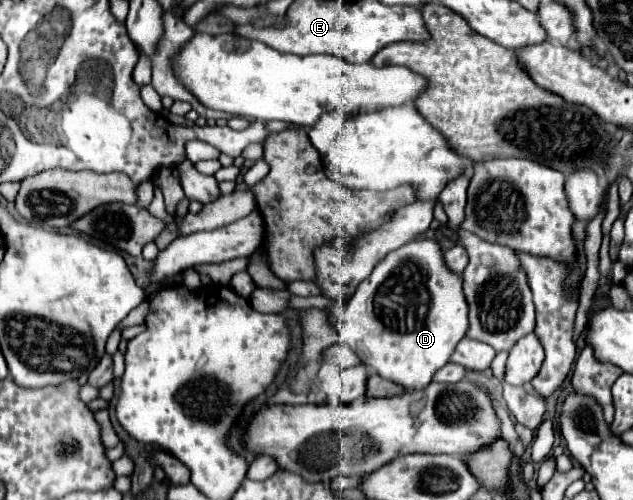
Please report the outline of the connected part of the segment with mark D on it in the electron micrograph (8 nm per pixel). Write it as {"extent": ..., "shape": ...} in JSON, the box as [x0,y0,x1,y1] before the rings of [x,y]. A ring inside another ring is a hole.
{"extent":[337,238,467,392],"shape":[[[429,238],[411,240],[385,256],[371,276],[359,284],[337,324],[341,340],[351,346],[351,350],[379,376],[403,386],[405,392],[417,392],[433,382],[435,372],[451,360],[451,354],[465,336],[467,326],[467,302],[461,288],[461,276],[447,270],[439,244]]]}

